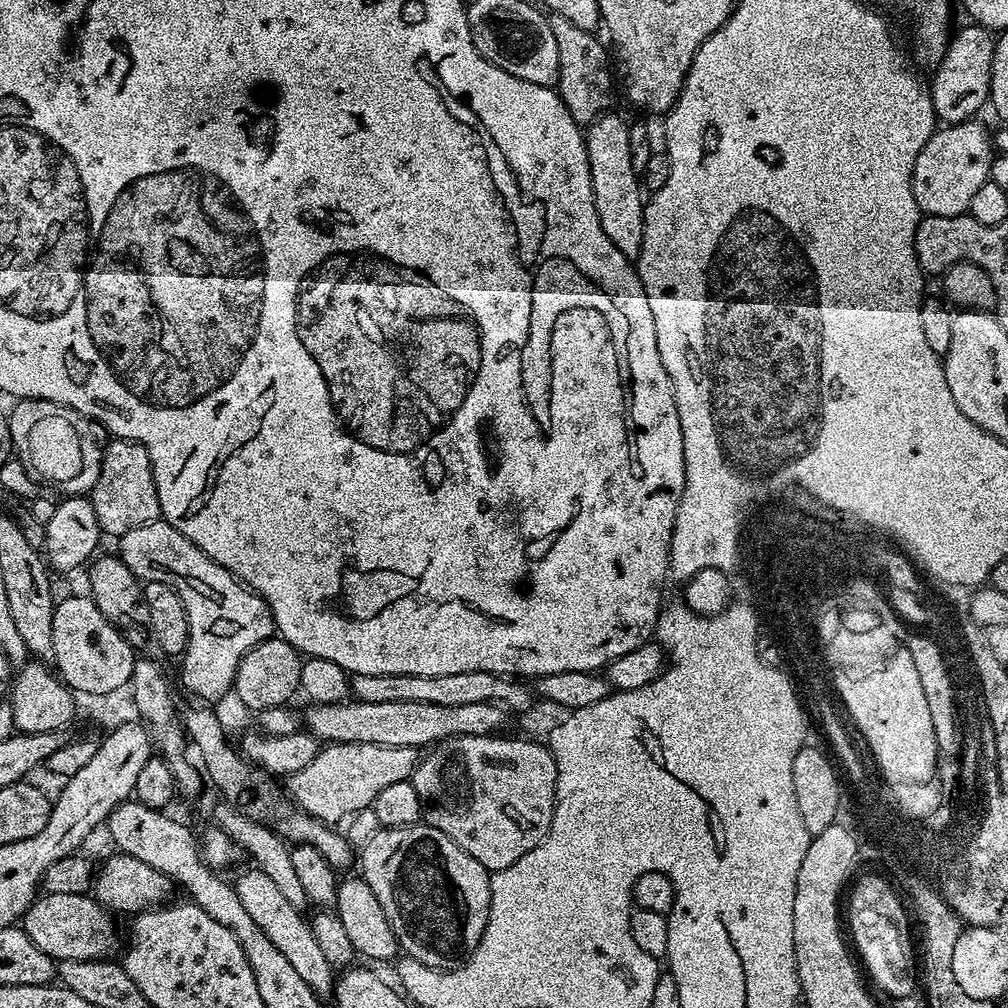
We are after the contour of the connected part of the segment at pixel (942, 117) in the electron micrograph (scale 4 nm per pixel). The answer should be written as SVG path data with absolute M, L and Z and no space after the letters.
M974 22L951 35L948 48L942 58L934 65L936 72L930 80L932 105L937 121L945 125L960 124L973 119L980 107L989 103L992 95L992 71L994 70L994 50L996 49L993 33Z

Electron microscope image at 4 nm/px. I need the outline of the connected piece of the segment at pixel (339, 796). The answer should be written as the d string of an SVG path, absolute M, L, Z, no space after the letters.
M370 742L324 744L302 770L287 778L286 792L292 803L329 826L347 821L355 812L371 808L374 798L394 782L411 780L418 763L417 749L410 746L378 746Z

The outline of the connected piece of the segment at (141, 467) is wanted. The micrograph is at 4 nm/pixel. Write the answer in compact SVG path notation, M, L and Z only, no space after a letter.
M112 438L109 441L102 448L98 482L94 482L90 499L101 533L105 537L119 538L137 526L146 526L161 519L160 503L146 446L136 440Z

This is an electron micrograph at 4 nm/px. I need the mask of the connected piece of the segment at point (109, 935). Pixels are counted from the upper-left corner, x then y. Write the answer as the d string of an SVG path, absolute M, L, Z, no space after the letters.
M47 894L37 895L32 905L24 911L22 927L25 934L38 946L38 950L53 960L102 960L113 955L116 948L116 924L113 913L88 894Z

